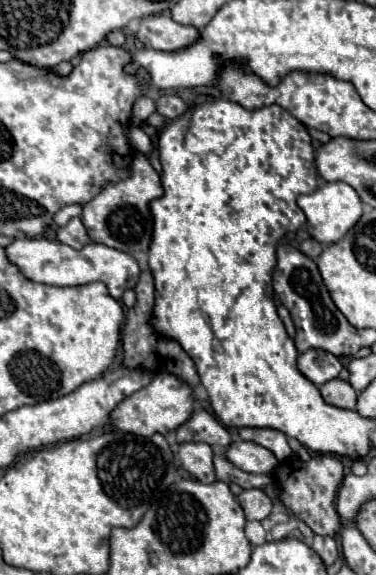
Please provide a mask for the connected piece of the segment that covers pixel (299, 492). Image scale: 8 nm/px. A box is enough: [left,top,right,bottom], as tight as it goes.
[273,455,343,537]

